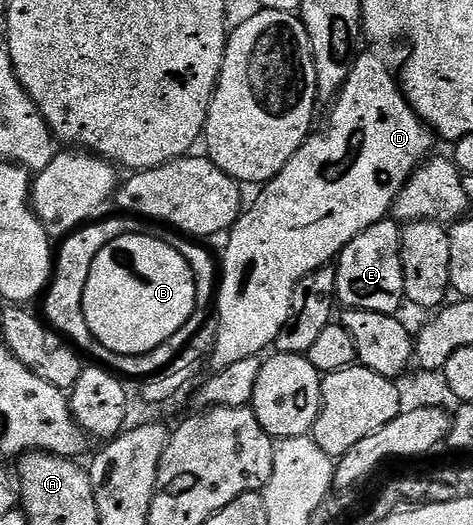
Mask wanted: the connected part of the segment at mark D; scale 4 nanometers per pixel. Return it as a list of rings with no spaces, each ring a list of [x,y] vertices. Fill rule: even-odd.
[[[363,54],[354,61],[343,88],[338,92],[335,101],[332,103],[332,106],[334,105],[333,111],[330,112],[329,119],[325,122],[326,130],[319,131],[320,129],[318,129],[316,132],[310,133],[305,143],[299,148],[299,152],[295,156],[291,156],[289,163],[262,189],[265,191],[254,200],[253,207],[250,210],[248,207],[237,219],[237,222],[234,223],[232,229],[228,231],[227,238],[229,238],[229,243],[225,246],[225,255],[219,258],[221,275],[219,278],[219,289],[215,294],[217,339],[213,342],[212,369],[214,371],[231,368],[231,364],[239,364],[239,360],[247,360],[248,358],[264,355],[266,353],[264,350],[268,346],[270,349],[276,343],[283,324],[287,324],[287,316],[291,312],[291,296],[293,295],[294,288],[299,284],[299,280],[303,280],[303,276],[315,272],[321,266],[330,265],[337,255],[341,253],[341,249],[347,244],[351,244],[351,240],[355,240],[355,236],[359,236],[359,232],[371,228],[371,224],[386,221],[390,217],[393,201],[399,196],[399,192],[405,186],[406,180],[409,179],[418,166],[422,165],[434,153],[433,142],[435,143],[435,135],[421,121],[421,117],[409,106],[409,102],[401,90],[398,75],[394,71],[393,74],[389,71],[388,64],[379,55]]]

